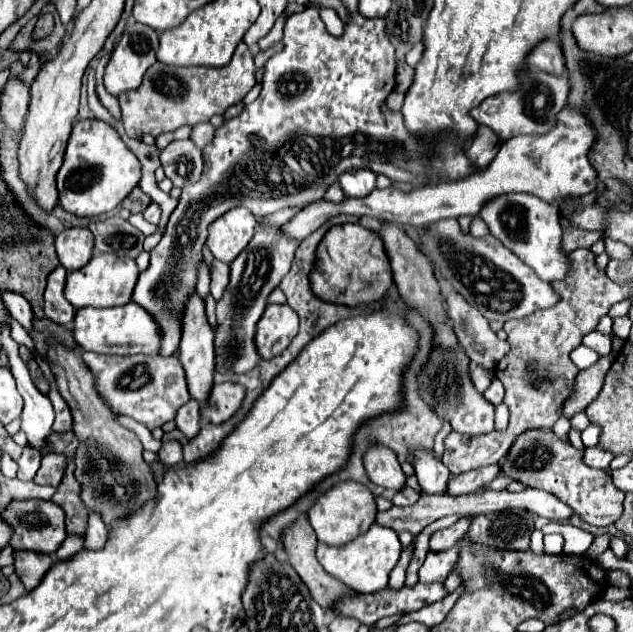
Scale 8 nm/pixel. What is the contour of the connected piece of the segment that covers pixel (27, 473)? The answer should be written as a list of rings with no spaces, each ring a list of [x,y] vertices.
[[[30,445],[24,447],[24,455],[20,455],[18,459],[18,479],[22,481],[30,481],[38,467],[40,467],[40,461],[42,461],[42,455],[38,449],[32,449]]]

